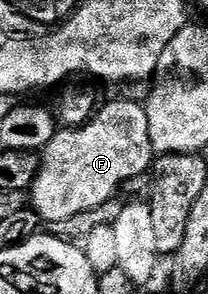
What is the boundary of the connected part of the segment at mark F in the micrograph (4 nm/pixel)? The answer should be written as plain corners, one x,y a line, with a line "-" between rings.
112,101
101,108
86,125
64,127
42,150
40,170
30,190
30,205
40,214
41,222
69,221
100,209
127,181
151,170
154,154
150,141
150,123
143,104
136,101

